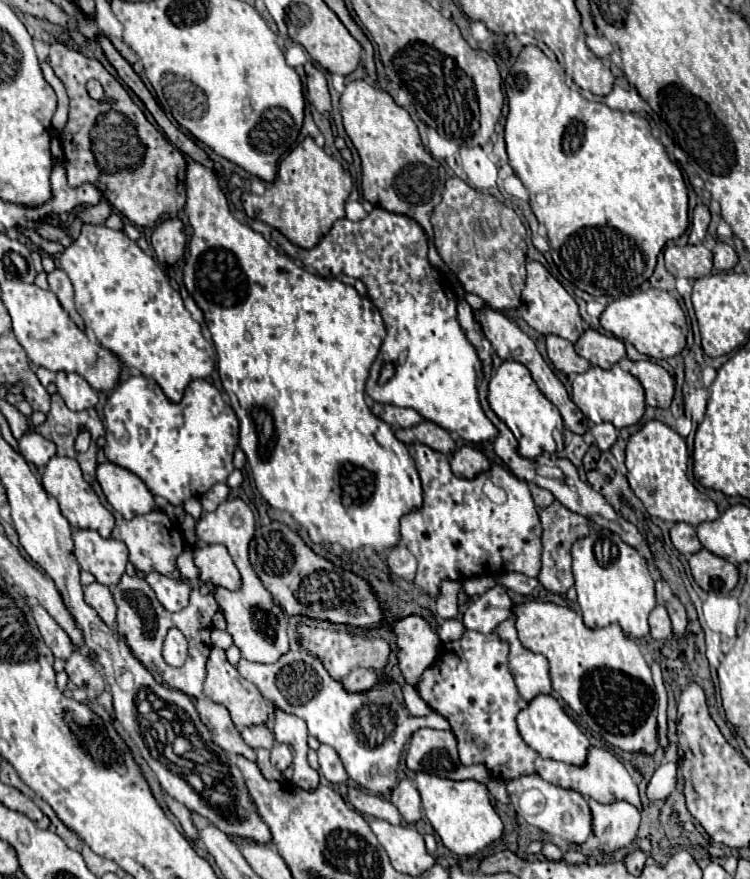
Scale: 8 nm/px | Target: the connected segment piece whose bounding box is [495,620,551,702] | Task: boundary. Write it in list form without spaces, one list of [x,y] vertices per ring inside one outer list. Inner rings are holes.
[[[505,620],[495,628],[497,636],[509,644],[509,670],[515,678],[517,690],[523,700],[531,702],[539,694],[551,694],[549,664],[543,654],[535,654],[517,638],[513,620]]]

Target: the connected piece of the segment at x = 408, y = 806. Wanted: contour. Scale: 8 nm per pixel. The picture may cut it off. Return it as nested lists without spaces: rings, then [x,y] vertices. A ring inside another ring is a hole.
[[[401,780],[393,792],[391,792],[391,802],[399,808],[401,816],[405,822],[409,824],[415,824],[423,818],[421,814],[421,798],[419,798],[419,792],[417,788],[409,782],[409,780]]]

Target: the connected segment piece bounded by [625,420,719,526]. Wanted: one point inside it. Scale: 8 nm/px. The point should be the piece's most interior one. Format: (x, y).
(656, 457)

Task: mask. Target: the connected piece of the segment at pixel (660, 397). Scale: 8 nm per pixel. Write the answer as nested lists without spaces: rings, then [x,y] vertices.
[[[639,360],[639,362],[633,362],[629,372],[645,388],[645,402],[649,406],[669,408],[673,400],[673,392],[675,392],[675,382],[663,366],[651,360]]]

